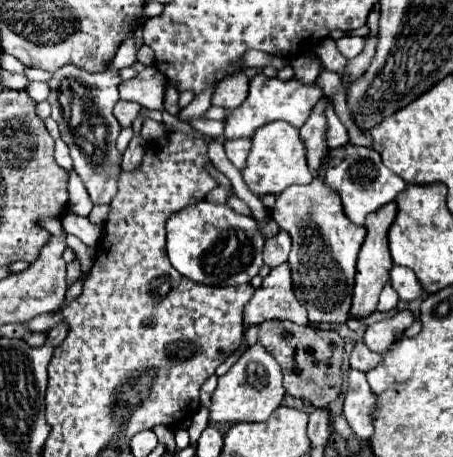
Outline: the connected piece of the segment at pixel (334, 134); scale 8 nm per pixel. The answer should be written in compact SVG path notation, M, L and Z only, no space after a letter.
M330 102L330 108L326 110L326 116L328 116L328 132L326 132L326 138L328 138L328 146L330 148L340 148L348 142L348 132L346 128L342 126L342 122L338 120L338 116L334 114L334 108L332 108L332 102Z

